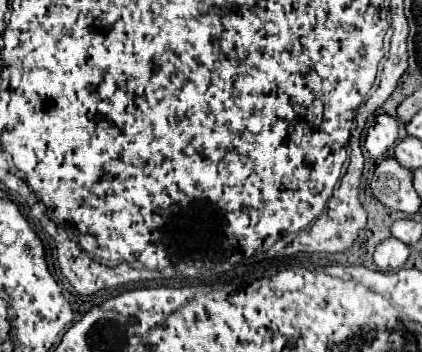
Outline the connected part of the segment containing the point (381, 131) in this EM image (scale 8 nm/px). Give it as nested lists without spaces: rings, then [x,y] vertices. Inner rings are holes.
[[[376,115],[372,125],[368,127],[368,135],[364,147],[368,149],[372,159],[382,159],[398,139],[398,121],[388,115]]]

